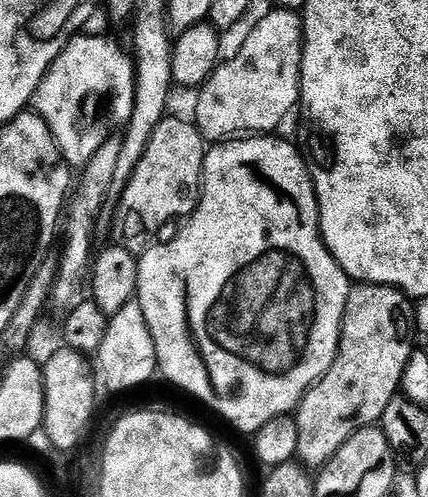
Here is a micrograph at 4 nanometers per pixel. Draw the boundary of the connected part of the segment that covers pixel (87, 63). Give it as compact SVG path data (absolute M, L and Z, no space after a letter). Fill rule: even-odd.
M80 34L67 43L67 48L51 63L51 68L43 75L43 81L35 92L33 107L55 119L59 132L67 141L75 164L81 170L92 168L116 144L129 141L138 113L134 109L136 91L136 61L132 53L122 48L107 36L87 36ZM98 96L107 99L107 108L87 108L90 100Z

